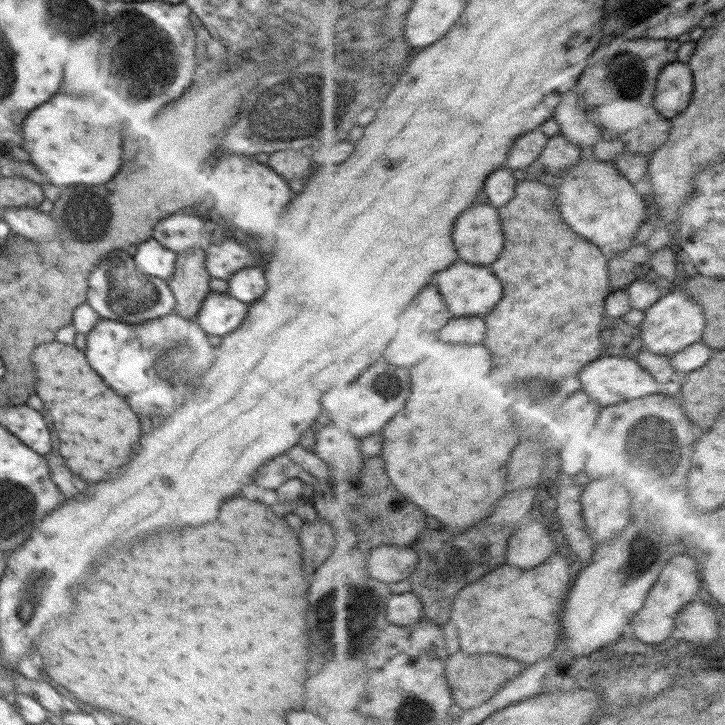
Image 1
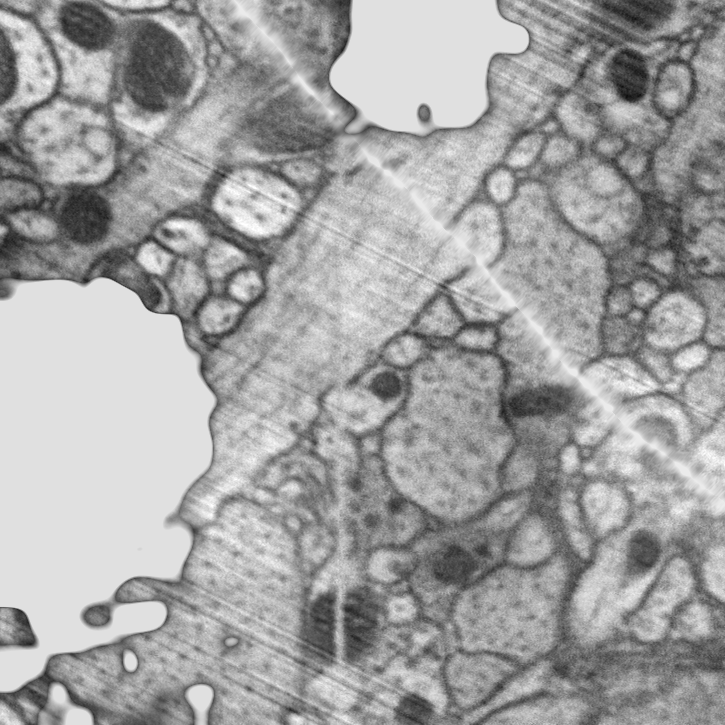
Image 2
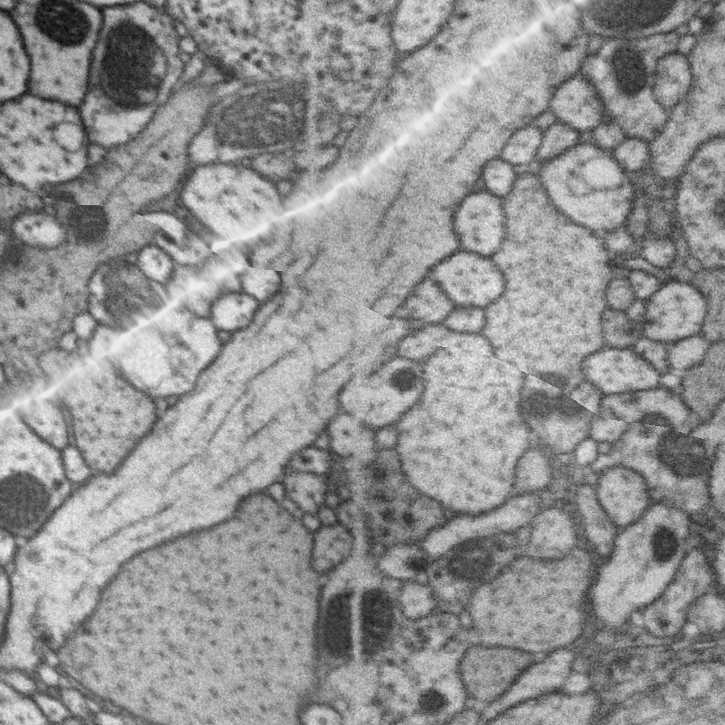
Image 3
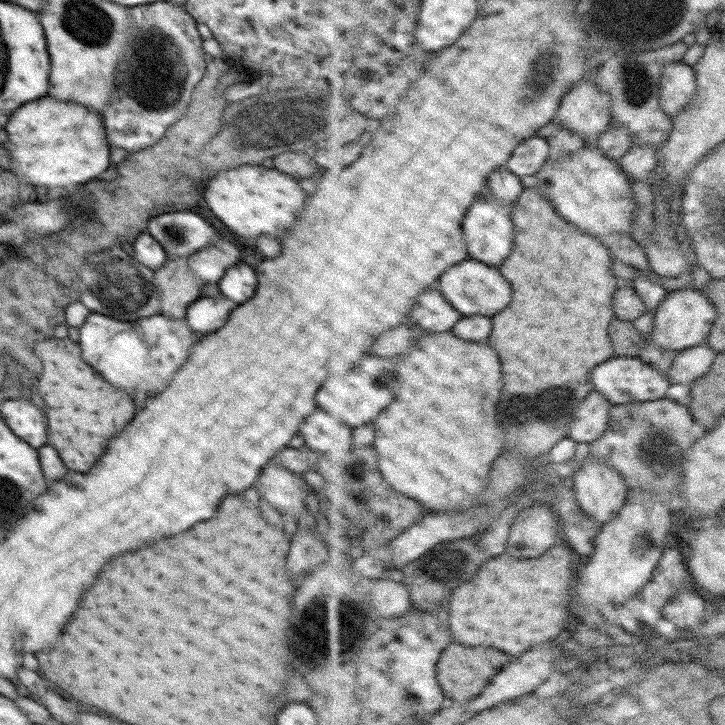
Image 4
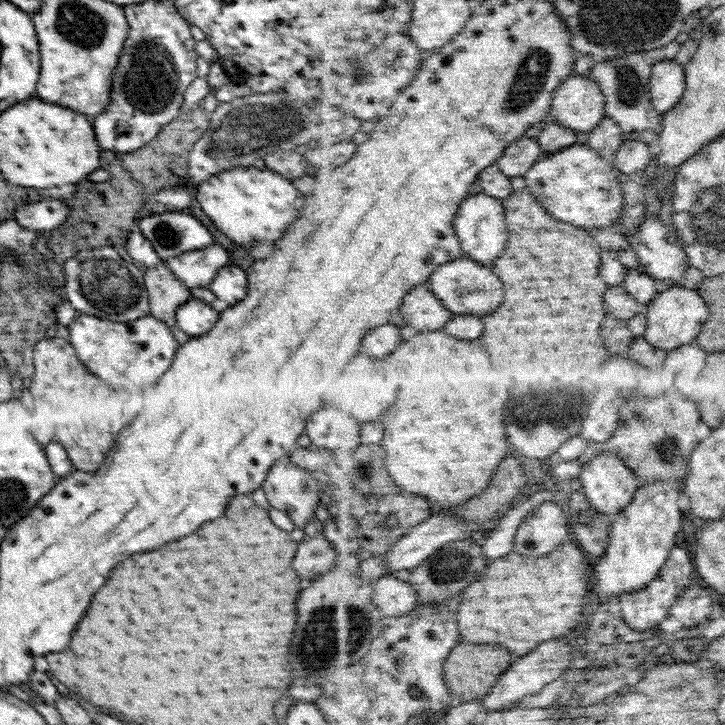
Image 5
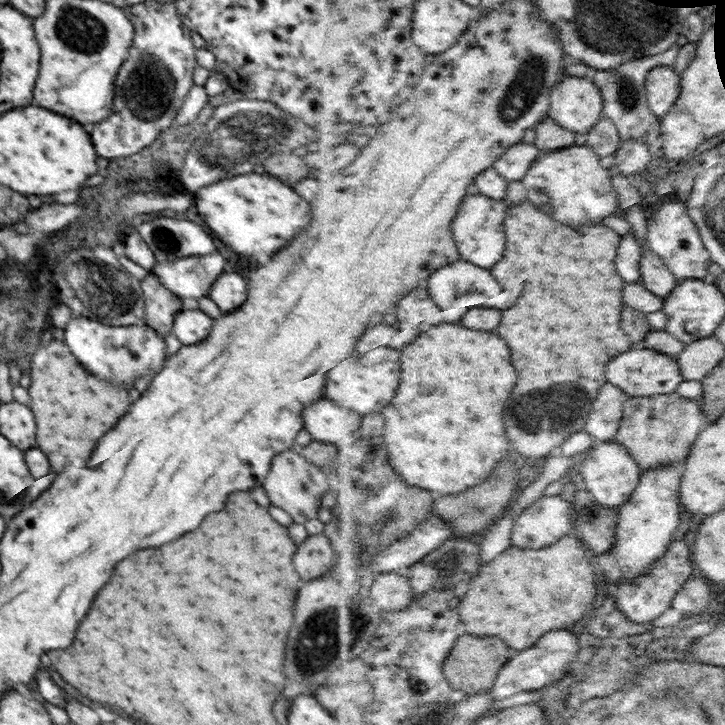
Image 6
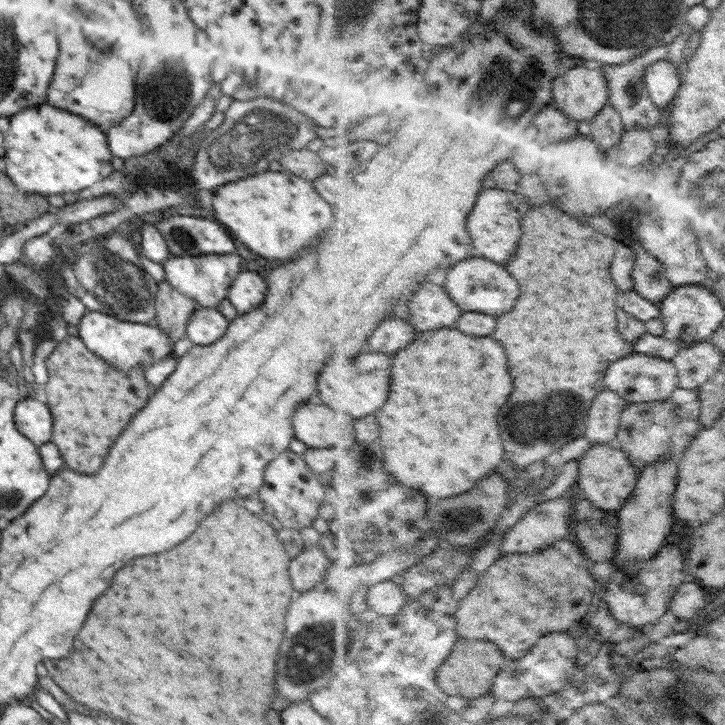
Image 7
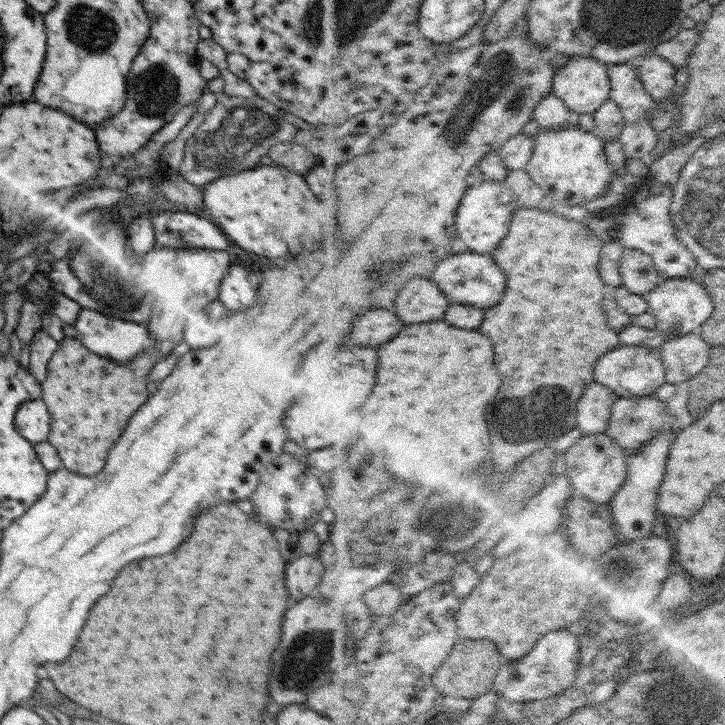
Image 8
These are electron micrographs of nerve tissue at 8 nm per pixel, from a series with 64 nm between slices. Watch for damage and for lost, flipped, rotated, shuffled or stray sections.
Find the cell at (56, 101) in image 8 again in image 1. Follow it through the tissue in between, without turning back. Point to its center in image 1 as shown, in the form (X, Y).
(70, 21)

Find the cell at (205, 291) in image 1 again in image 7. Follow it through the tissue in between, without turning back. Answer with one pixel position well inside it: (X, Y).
(174, 309)

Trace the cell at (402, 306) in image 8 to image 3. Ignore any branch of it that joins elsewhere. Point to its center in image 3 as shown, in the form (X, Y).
(429, 302)

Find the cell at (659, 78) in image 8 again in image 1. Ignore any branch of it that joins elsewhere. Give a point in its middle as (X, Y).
(675, 94)

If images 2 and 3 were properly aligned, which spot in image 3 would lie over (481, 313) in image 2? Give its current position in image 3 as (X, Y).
(468, 297)

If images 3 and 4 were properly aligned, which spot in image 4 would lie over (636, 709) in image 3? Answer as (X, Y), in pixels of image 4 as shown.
(613, 709)

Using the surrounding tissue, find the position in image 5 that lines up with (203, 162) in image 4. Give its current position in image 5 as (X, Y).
(194, 162)

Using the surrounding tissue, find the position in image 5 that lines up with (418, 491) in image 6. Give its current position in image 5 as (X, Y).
(417, 496)

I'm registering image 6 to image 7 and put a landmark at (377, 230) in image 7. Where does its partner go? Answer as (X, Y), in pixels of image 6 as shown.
(361, 233)

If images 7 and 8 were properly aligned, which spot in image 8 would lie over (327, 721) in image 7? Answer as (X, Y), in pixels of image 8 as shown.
(326, 723)

